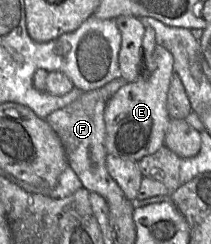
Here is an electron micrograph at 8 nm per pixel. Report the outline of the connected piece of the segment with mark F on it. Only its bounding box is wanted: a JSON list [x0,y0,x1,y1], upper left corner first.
[45,88,126,204]

